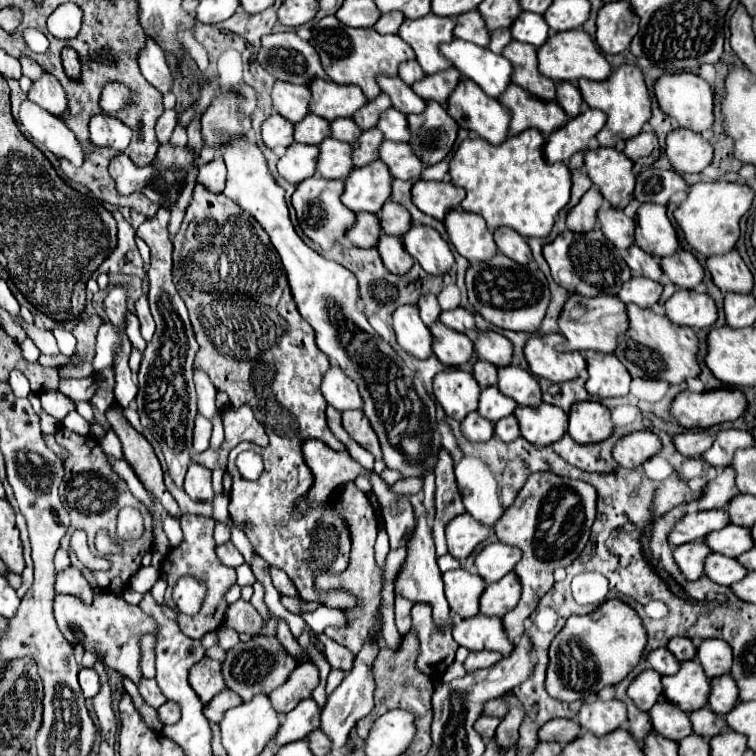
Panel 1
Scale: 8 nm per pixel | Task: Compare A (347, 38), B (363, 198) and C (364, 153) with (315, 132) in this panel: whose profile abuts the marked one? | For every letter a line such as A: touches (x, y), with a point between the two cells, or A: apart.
A: apart
B: apart
C: apart

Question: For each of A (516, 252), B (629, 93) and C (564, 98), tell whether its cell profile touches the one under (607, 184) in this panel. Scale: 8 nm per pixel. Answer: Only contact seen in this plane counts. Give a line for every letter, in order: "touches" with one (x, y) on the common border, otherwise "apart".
A: apart
B: touches (610, 147)
C: apart

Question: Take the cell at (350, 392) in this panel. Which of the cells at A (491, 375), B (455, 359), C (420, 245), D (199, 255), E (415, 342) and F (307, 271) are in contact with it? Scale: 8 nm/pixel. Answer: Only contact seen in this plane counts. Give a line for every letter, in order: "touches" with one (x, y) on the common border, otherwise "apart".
A: apart
B: apart
C: apart
D: touches (320, 386)
E: apart
F: touches (351, 380)

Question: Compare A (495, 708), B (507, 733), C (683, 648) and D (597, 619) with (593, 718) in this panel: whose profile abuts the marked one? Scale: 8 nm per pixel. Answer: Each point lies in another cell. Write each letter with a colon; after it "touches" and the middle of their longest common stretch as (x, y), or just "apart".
A: apart
B: apart
C: apart
D: touches (589, 694)

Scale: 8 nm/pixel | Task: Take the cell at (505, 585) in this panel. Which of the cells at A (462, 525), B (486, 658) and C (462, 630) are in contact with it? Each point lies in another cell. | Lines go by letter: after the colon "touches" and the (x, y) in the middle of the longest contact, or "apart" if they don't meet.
A: apart
B: apart
C: touches (490, 615)

